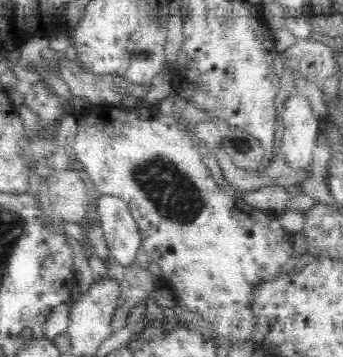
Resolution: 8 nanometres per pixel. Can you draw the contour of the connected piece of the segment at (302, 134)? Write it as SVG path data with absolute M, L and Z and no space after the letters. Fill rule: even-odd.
M293 93L280 113L283 140L279 148L286 163L295 170L309 169L313 163L314 147L320 141L319 119L305 97Z

